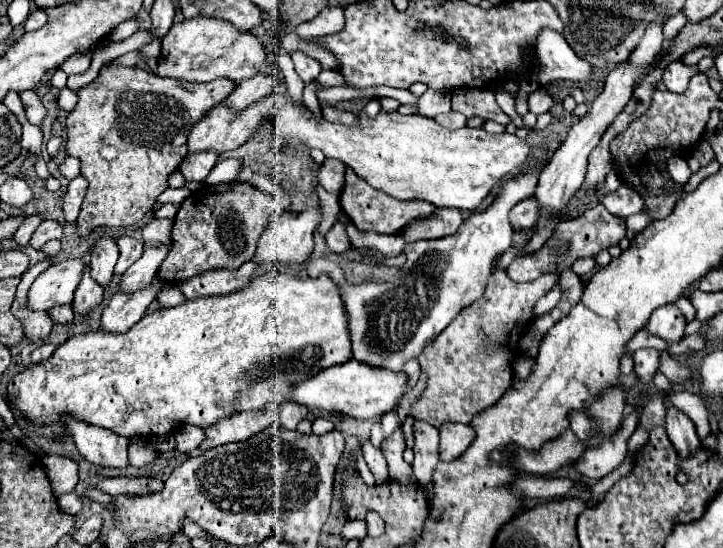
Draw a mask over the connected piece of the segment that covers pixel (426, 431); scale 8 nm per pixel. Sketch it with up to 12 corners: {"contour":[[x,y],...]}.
{"contour":[[414,420],[412,470],[432,482],[438,464],[438,428]]}

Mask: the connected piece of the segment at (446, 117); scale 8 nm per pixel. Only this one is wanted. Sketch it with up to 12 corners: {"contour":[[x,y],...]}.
{"contour":[[460,112],[438,114],[434,120],[444,128],[462,128],[466,118]]}

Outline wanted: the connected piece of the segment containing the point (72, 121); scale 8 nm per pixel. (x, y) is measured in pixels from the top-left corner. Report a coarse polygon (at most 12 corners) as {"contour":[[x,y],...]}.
{"contour":[[104,64],[66,118],[78,236],[130,226],[236,84]]}

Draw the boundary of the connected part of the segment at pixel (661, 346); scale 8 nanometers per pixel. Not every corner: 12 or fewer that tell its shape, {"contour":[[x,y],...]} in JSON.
{"contour":[[636,332],[628,342],[628,354],[638,348],[668,350],[668,342],[650,334]]}

